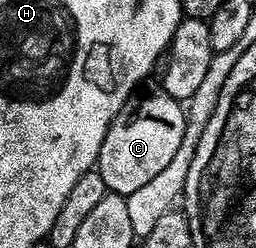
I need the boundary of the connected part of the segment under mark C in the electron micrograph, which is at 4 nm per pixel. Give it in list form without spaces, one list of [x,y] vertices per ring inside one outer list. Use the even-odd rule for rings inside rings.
[[[159,86],[152,92],[142,92],[132,95],[115,115],[105,134],[105,142],[101,142],[97,170],[101,178],[105,178],[108,193],[116,196],[127,197],[150,182],[171,161],[173,154],[177,154],[177,146],[181,146],[185,134],[187,114],[180,101]]]

